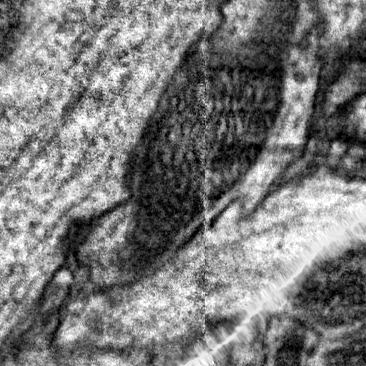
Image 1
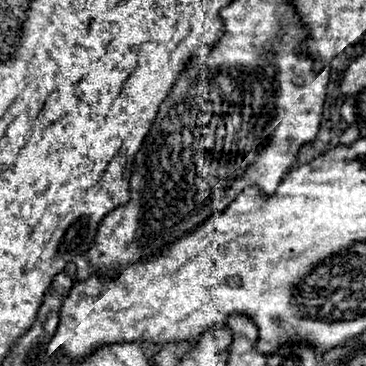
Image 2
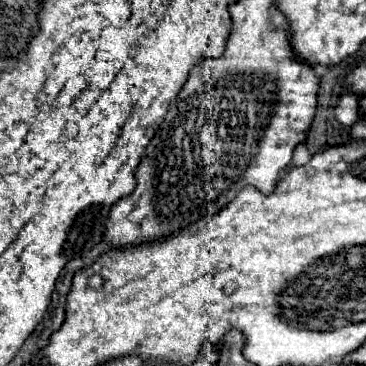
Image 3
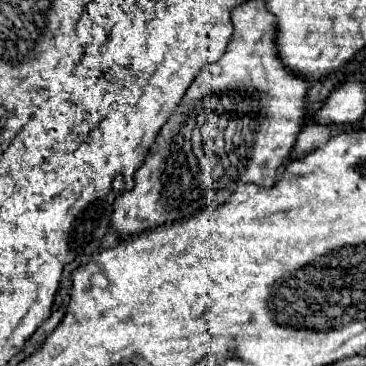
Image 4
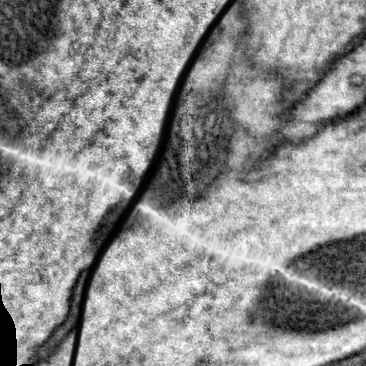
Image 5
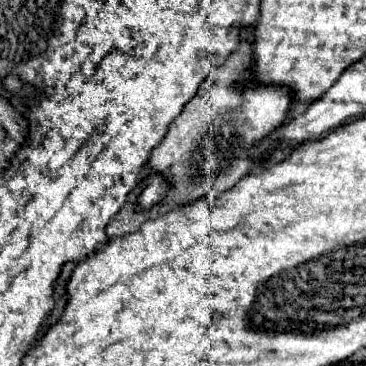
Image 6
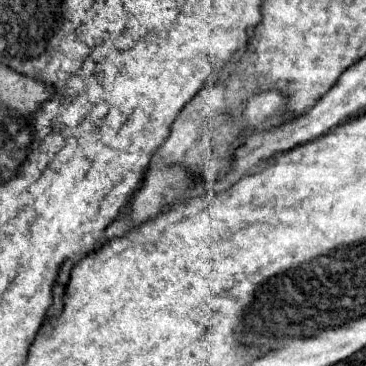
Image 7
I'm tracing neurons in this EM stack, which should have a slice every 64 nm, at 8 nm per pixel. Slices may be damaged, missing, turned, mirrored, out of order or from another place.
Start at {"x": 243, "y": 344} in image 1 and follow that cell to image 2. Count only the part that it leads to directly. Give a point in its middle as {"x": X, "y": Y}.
{"x": 245, "y": 363}

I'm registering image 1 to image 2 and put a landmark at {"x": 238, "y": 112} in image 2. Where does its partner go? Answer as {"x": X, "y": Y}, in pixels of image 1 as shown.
{"x": 240, "y": 108}

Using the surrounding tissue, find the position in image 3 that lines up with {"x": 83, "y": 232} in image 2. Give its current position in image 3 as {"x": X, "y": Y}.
{"x": 90, "y": 224}

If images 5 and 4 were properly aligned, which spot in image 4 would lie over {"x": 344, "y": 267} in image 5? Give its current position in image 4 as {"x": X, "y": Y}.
{"x": 354, "y": 271}

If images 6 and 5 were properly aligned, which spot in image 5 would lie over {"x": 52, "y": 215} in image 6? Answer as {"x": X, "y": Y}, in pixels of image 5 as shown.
{"x": 69, "y": 222}

